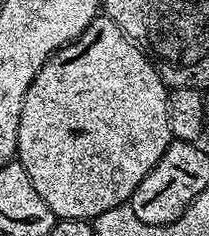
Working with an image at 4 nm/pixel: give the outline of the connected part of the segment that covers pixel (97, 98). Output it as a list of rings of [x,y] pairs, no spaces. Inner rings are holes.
[[[97,16],[79,36],[60,50],[52,54],[51,59],[37,72],[33,84],[29,84],[29,92],[25,92],[25,104],[21,104],[21,128],[19,129],[19,152],[17,155],[18,162],[29,172],[29,180],[33,180],[33,188],[37,188],[37,193],[45,204],[54,212],[56,219],[81,218],[84,220],[94,220],[99,218],[109,208],[130,203],[133,192],[145,176],[165,156],[169,144],[173,141],[171,129],[169,128],[169,104],[167,95],[169,87],[163,83],[158,70],[155,69],[154,62],[147,57],[145,51],[140,46],[128,38],[127,33],[122,30],[117,23],[106,16]]]

